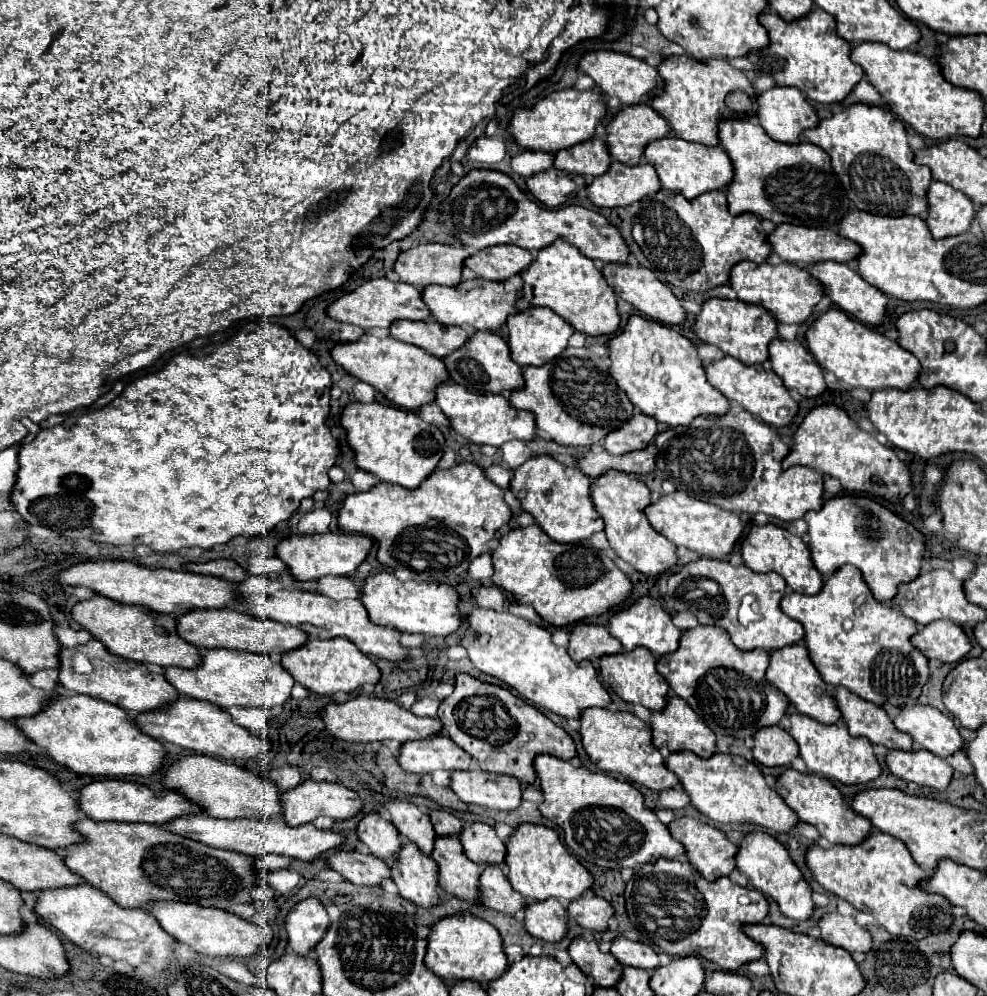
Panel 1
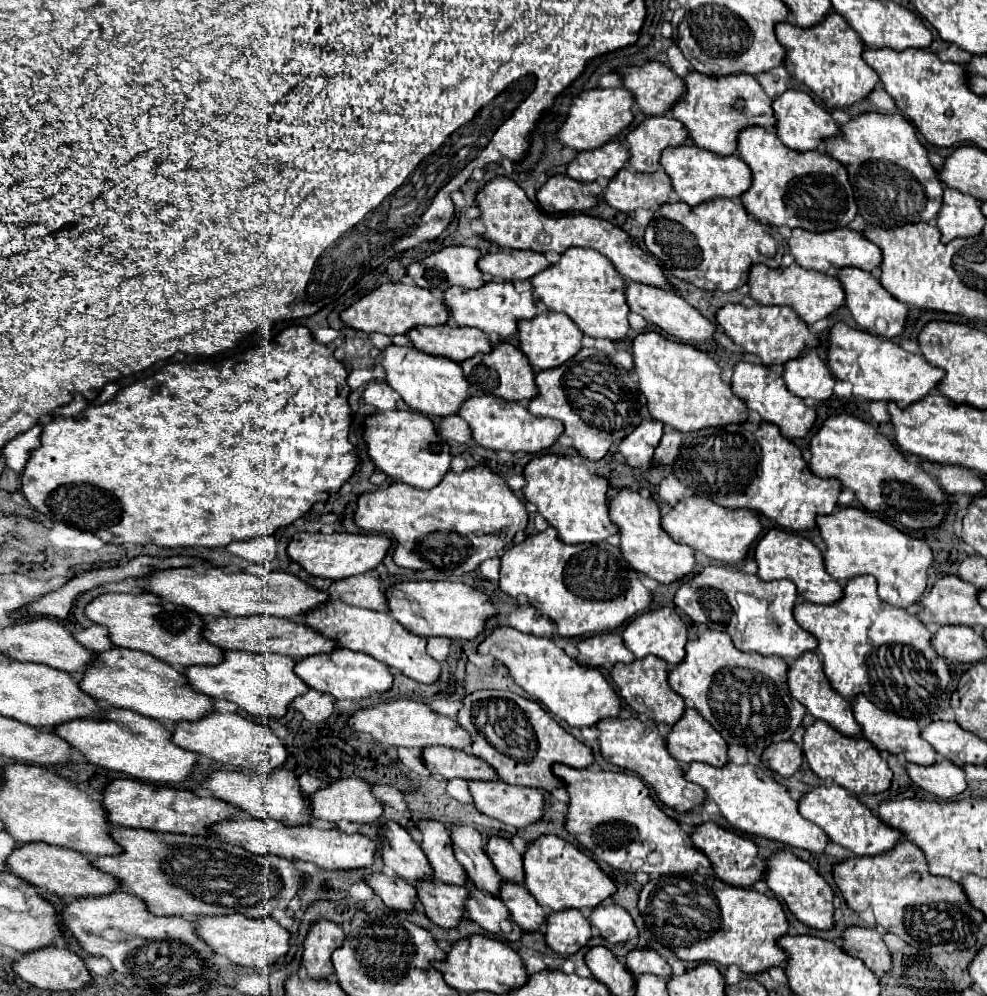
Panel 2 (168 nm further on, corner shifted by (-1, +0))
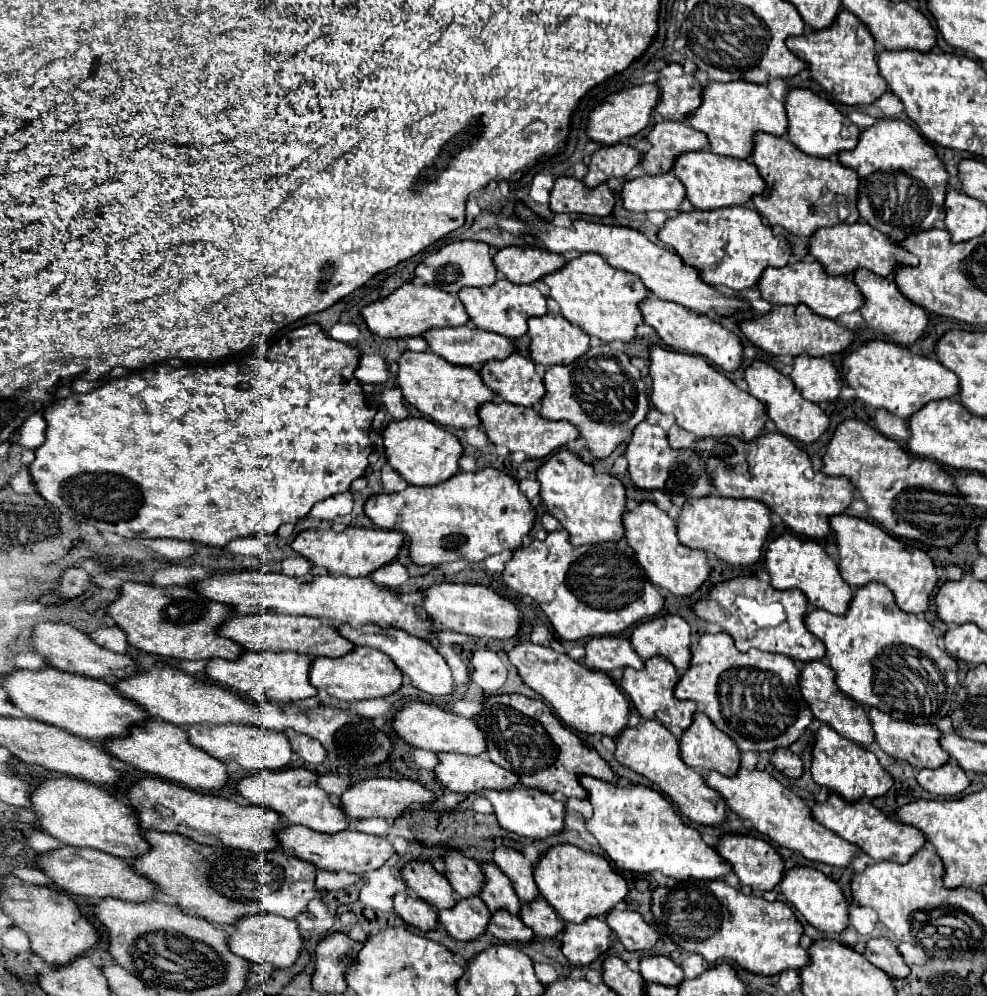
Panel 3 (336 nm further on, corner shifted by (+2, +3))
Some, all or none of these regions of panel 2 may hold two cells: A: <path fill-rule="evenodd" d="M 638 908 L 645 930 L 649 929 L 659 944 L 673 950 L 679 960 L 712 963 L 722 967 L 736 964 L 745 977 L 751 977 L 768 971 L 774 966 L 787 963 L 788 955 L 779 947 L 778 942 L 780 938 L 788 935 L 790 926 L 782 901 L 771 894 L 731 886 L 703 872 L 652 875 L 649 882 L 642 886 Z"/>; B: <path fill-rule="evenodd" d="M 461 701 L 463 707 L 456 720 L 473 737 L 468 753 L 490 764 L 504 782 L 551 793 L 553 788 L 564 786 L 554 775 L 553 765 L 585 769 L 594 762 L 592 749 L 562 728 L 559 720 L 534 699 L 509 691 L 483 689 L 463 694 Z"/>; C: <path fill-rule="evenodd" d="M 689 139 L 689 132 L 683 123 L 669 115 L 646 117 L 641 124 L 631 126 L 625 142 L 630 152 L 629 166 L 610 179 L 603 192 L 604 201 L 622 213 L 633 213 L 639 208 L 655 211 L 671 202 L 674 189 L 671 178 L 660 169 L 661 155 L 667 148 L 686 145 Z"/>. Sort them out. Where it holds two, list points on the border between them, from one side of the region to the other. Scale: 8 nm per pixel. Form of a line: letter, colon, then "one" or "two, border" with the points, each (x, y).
A: one
B: one
C: two, border (629, 166), (636, 171), (642, 172), (652, 172), (660, 169)

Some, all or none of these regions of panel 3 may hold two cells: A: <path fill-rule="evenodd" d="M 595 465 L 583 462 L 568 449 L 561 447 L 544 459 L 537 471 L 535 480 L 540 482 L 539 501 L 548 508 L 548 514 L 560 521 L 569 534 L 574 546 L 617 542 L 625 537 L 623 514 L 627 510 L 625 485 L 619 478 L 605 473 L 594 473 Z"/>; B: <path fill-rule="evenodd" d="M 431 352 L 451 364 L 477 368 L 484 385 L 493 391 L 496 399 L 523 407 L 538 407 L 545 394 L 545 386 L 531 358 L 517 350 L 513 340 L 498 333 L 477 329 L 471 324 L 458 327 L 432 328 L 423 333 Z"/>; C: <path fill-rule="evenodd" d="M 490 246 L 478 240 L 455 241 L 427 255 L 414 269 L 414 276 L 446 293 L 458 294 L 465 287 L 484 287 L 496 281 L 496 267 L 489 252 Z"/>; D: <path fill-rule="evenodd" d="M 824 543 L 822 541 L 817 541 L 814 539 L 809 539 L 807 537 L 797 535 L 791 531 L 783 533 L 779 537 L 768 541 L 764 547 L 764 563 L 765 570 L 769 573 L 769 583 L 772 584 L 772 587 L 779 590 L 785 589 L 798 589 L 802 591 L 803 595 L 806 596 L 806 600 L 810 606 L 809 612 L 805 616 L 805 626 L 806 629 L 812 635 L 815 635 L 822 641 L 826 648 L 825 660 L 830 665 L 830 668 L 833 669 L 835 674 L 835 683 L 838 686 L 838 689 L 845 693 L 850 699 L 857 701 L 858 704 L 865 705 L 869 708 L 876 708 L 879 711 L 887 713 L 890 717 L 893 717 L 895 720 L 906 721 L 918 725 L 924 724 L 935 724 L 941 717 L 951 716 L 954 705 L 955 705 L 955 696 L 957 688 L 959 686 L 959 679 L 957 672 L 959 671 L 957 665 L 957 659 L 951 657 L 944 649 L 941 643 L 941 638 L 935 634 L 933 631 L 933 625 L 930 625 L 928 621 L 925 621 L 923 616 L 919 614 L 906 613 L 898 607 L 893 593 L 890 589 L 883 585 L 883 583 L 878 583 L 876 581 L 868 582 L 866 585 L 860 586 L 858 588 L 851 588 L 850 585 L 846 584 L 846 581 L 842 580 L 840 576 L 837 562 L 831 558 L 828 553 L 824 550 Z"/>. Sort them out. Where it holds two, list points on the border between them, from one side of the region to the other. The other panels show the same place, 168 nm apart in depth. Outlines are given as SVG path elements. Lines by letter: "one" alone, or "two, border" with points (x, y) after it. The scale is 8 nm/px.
A: one
B: two, border (517, 350), (504, 359), (488, 360), (477, 368)
C: one
D: two, border (854, 589), (847, 608), (842, 614), (833, 614), (828, 610), (816, 607), (810, 609)

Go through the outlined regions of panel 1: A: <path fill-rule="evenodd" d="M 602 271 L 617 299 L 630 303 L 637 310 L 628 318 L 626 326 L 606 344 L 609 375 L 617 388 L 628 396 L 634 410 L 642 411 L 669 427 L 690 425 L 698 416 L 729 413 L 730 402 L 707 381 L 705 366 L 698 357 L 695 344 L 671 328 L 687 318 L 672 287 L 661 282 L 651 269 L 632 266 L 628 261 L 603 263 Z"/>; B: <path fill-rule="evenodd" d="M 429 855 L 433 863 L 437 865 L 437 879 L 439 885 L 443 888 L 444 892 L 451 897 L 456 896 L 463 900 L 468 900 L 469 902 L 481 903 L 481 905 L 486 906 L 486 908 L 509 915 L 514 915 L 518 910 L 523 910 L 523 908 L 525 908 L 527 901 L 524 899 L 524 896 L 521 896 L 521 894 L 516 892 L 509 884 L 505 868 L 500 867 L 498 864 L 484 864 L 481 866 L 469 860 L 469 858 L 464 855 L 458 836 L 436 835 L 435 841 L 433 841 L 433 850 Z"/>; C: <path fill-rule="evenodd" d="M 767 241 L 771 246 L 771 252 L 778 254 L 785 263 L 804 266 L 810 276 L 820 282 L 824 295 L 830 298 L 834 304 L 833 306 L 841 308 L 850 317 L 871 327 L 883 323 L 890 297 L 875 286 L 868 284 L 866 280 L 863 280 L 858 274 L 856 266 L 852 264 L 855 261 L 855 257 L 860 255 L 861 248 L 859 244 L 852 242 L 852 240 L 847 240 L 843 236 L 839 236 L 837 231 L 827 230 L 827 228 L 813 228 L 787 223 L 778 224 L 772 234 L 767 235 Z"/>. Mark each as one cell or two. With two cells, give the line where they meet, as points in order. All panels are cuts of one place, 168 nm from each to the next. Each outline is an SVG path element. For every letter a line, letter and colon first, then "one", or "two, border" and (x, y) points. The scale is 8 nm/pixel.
A: two, border (637, 313), (654, 320), (670, 326)
B: two, border (482, 866), (477, 877), (479, 902)
C: two, border (851, 263), (829, 259), (815, 261), (804, 266)

